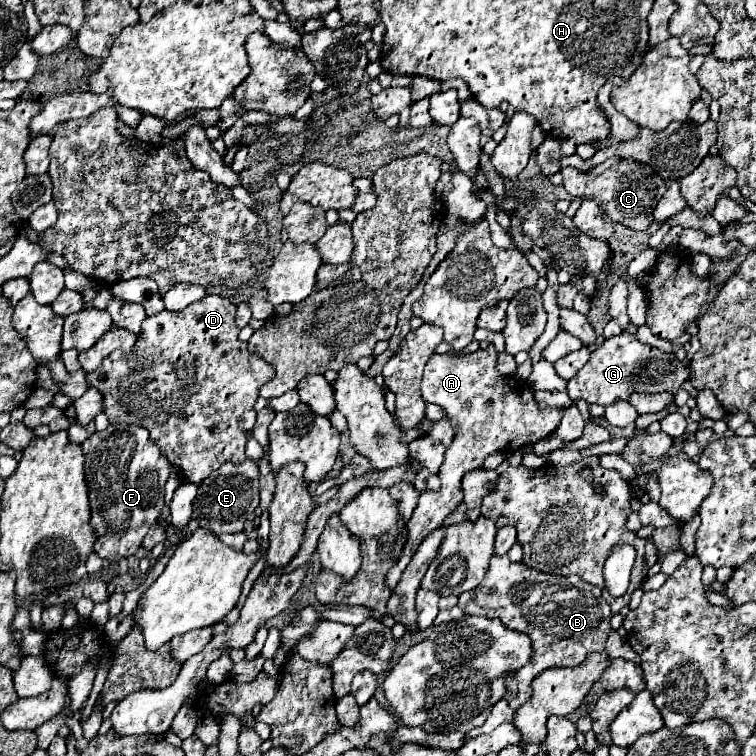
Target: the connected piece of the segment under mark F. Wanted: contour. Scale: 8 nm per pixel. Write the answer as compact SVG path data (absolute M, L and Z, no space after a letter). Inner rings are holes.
M108 425L104 431L94 433L90 439L82 443L82 451L86 457L84 463L84 475L86 475L86 487L90 497L90 509L92 519L90 527L96 531L96 543L94 553L102 557L104 561L114 561L116 557L132 557L140 545L148 529L156 523L162 507L164 507L164 483L170 475L170 461L158 451L158 445L150 441L148 429L136 427L136 425Z

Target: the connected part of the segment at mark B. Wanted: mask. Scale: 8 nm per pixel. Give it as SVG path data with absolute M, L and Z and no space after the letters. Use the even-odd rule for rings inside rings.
M494 555L490 559L482 585L458 597L458 607L468 615L498 617L508 629L526 633L532 639L532 657L516 677L506 679L506 701L518 709L530 699L532 679L548 667L576 667L590 653L602 653L610 633L610 607L602 599L602 589L582 581L578 575L560 577L540 573L524 563L512 563L508 555Z

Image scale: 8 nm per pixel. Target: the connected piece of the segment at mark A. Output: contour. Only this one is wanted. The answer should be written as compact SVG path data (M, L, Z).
M488 345L486 349L478 349L478 351L468 353L464 357L456 357L456 355L448 355L448 353L442 353L442 355L434 353L424 367L422 397L426 403L436 403L446 411L450 423L454 425L456 437L454 437L452 445L446 449L442 469L438 471L442 489L420 493L418 505L416 505L410 521L406 523L408 541L402 549L400 559L386 573L386 585L390 591L396 589L406 565L410 563L412 555L416 553L422 539L430 533L430 529L440 527L442 519L462 503L460 479L464 477L466 471L482 467L484 459L494 451L512 453L524 445L532 445L532 443L540 441L550 431L554 431L560 423L560 409L558 407L548 407L544 411L538 411L534 391L530 389L530 385L526 381L506 377L496 371L494 345Z

